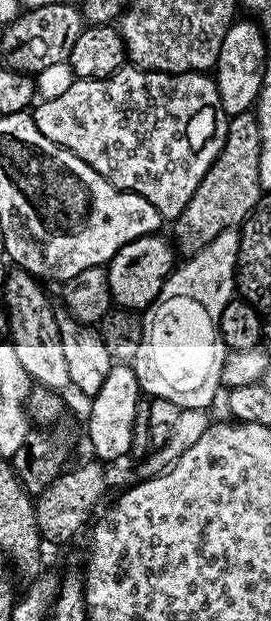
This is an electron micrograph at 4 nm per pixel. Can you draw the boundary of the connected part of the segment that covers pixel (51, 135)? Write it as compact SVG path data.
M131 64L121 66L118 73L108 78L74 80L62 96L43 100L39 105L31 115L38 124L38 132L42 132L46 140L54 140L54 144L74 152L78 160L90 164L90 168L110 185L150 200L164 220L175 220L186 204L190 204L194 188L202 184L202 176L206 176L210 164L214 164L218 152L222 152L226 144L230 117L222 108L216 80L211 73L167 74L161 70L141 70Z

